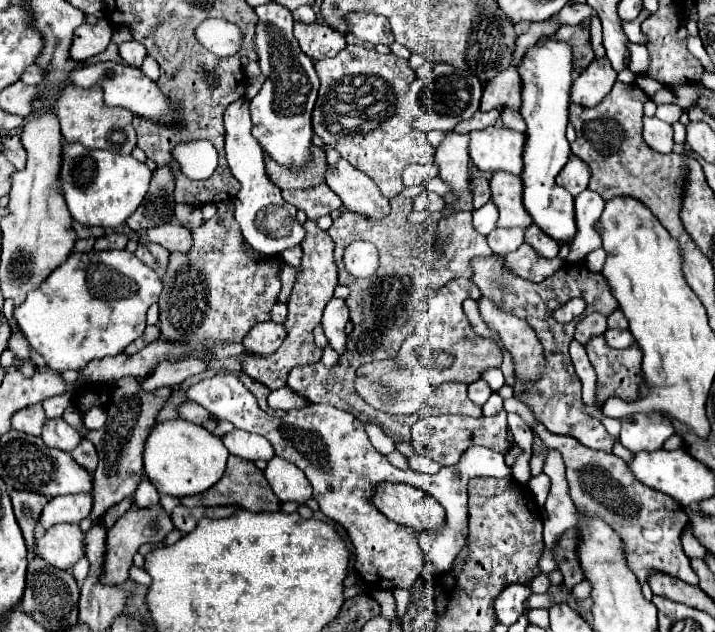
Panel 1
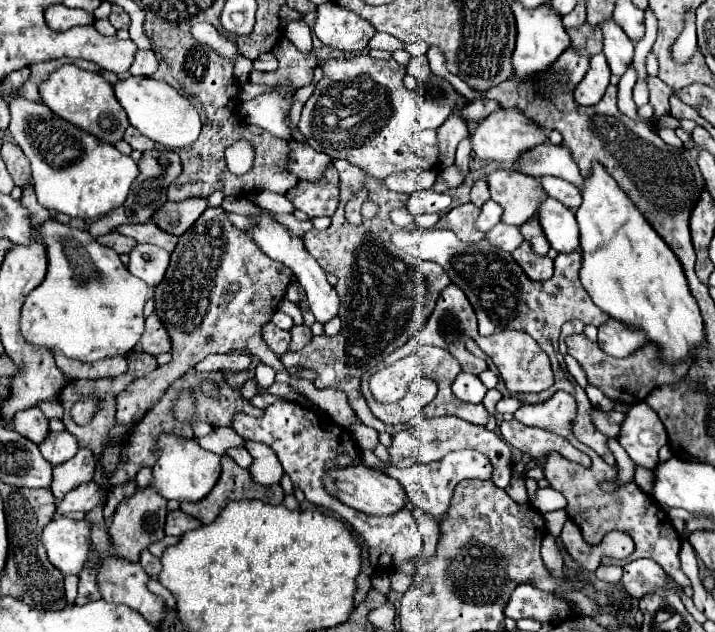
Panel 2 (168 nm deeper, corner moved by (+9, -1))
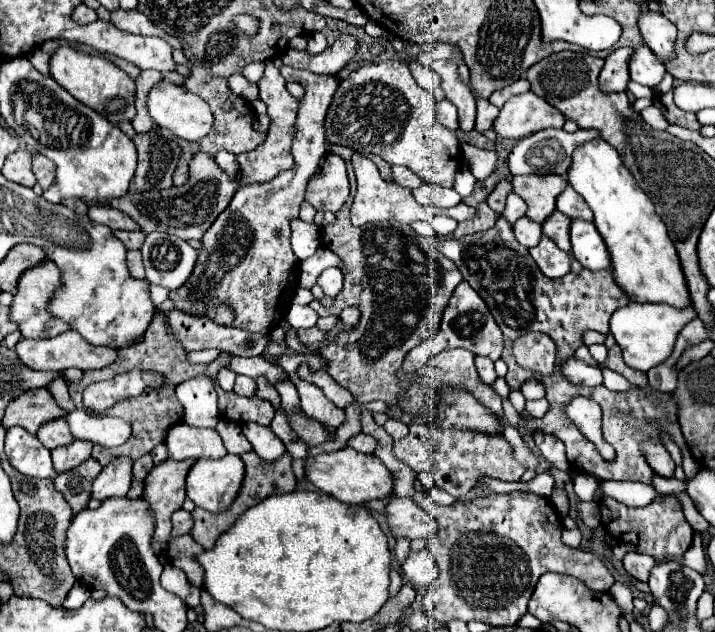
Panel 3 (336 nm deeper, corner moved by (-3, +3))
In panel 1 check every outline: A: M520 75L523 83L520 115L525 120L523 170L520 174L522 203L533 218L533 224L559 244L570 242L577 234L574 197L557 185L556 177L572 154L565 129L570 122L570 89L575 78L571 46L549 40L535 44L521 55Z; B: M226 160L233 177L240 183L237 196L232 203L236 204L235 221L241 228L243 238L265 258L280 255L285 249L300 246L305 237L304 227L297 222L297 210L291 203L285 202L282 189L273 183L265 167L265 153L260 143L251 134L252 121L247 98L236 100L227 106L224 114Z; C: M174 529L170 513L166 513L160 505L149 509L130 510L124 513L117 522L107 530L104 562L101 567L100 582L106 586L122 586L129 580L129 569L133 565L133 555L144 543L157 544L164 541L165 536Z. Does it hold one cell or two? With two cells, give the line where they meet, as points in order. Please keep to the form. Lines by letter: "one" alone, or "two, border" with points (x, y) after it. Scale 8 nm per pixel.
A: one
B: one
C: one

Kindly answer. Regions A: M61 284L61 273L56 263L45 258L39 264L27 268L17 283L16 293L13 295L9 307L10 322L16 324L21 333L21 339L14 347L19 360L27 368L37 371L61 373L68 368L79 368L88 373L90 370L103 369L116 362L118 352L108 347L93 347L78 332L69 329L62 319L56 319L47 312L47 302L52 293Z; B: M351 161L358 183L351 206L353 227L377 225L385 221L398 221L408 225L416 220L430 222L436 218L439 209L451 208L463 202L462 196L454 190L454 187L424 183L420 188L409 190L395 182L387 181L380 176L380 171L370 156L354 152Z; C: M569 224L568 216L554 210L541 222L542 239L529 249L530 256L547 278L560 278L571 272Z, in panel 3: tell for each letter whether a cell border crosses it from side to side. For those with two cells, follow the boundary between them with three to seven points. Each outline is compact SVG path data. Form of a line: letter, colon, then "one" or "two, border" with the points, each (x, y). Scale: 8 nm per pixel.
A: two, border (68, 329), (51, 338), (21, 339)
B: two, border (411, 190), (411, 195), (418, 203), (435, 206), (438, 209)
C: two, border (543, 235), (547, 235), (558, 246), (569, 253)

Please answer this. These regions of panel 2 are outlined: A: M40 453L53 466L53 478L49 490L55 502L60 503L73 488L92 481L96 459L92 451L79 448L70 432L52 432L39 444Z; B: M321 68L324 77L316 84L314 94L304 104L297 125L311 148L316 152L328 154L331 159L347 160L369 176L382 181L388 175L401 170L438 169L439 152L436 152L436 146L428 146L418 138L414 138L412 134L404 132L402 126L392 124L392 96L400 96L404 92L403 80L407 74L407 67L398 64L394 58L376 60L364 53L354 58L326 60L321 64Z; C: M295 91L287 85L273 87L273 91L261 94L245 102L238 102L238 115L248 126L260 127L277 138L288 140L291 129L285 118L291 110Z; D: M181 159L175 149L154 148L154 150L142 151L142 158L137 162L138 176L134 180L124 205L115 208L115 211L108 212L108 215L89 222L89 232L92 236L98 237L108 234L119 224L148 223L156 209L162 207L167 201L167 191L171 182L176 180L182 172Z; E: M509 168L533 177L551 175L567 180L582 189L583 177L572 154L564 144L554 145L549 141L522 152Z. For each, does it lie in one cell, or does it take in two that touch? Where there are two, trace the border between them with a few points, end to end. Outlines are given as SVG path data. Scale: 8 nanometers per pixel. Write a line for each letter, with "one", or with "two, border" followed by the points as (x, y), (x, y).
A: two, border (79, 448), (72, 457), (62, 463), (57, 463), (53, 467)
B: one
C: one
D: one
E: one

